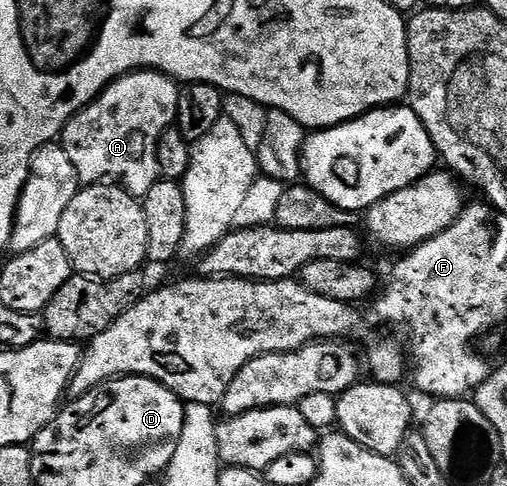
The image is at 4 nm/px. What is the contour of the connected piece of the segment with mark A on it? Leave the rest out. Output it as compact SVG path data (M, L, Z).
M139 71L118 77L95 99L72 117L60 134L60 143L64 147L72 167L76 167L76 175L83 186L113 183L136 198L144 198L148 191L160 180L158 175L158 159L156 149L160 143L160 135L176 122L176 103L180 85L173 77L165 73Z

